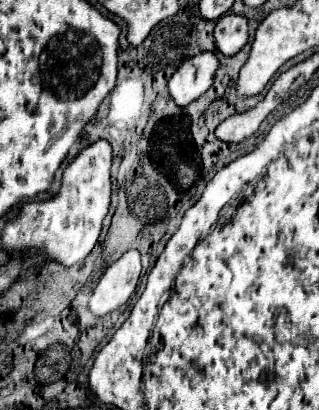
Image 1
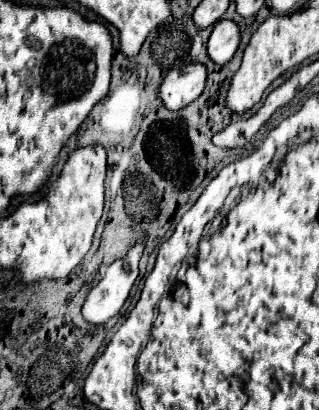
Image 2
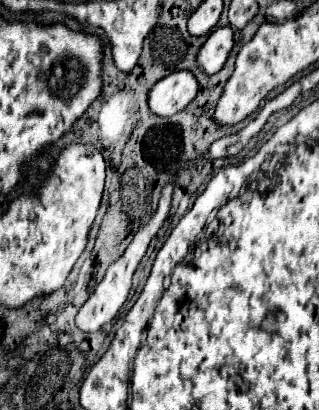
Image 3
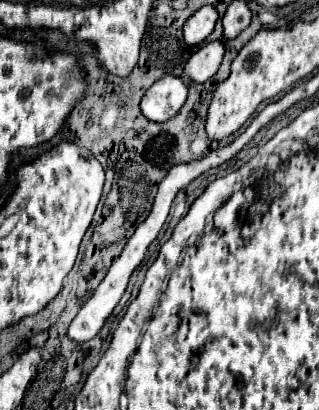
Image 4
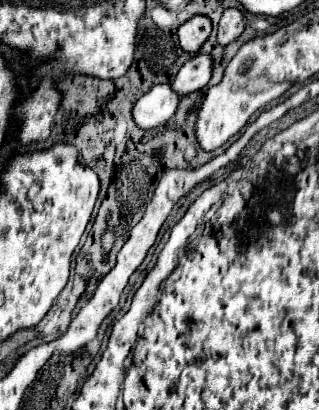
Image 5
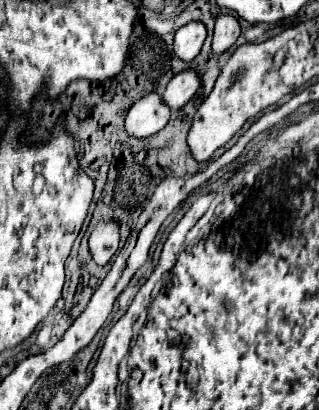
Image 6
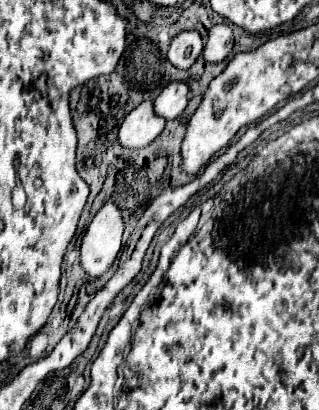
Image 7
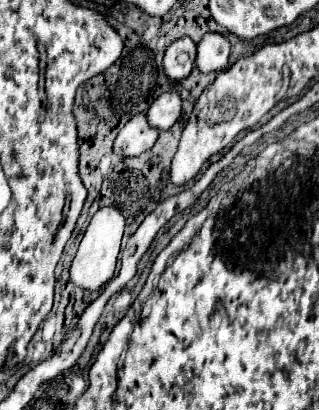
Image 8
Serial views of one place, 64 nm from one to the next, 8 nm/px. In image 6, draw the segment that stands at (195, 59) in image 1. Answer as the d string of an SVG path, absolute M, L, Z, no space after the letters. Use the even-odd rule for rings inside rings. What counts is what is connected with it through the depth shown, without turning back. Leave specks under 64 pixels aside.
M150 92L132 104L126 116L126 130L130 136L148 138L162 130L170 120L170 108L164 104L160 92Z

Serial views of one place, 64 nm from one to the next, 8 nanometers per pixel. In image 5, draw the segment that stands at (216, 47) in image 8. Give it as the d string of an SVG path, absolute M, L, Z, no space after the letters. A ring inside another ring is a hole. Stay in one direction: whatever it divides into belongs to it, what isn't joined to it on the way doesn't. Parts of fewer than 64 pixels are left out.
M240 8L224 10L218 24L218 42L222 46L228 46L244 32L244 28L246 28L246 18L244 18L244 12L240 12Z

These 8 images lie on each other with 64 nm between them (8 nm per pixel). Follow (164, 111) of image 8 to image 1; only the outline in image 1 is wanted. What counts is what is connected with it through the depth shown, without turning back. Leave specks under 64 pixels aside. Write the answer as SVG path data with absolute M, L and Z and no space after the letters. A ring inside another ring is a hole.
M224 14L218 18L216 30L216 50L220 54L236 54L248 42L248 18L242 14Z

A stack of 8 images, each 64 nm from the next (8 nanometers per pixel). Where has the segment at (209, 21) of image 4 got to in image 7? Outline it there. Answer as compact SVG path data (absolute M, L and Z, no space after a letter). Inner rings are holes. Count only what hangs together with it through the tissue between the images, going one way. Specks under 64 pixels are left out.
M198 30L178 32L172 38L172 44L170 44L170 50L168 50L168 60L176 68L186 70L196 62L196 58L200 56L202 48L204 48L204 40L202 40Z

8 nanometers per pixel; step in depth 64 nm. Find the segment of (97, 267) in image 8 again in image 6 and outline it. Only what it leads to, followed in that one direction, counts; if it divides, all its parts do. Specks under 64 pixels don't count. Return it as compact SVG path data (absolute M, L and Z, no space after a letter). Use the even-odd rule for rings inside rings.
M100 222L90 236L90 252L98 266L104 266L118 250L120 228L116 222Z

